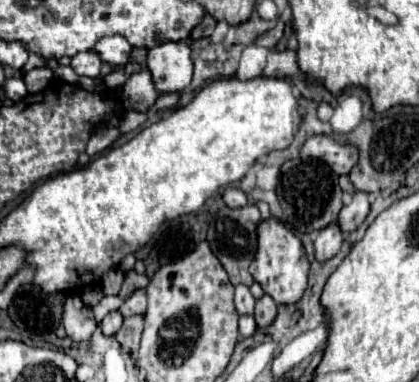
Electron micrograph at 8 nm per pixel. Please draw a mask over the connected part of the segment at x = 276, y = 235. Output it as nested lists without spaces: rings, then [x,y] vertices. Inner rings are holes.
[[[277,217],[261,219],[257,225],[257,251],[251,263],[251,275],[255,281],[261,283],[263,291],[273,297],[277,305],[281,303],[295,303],[301,299],[303,291],[307,289],[307,275],[309,275],[309,259],[301,239],[285,227],[285,223]]]

